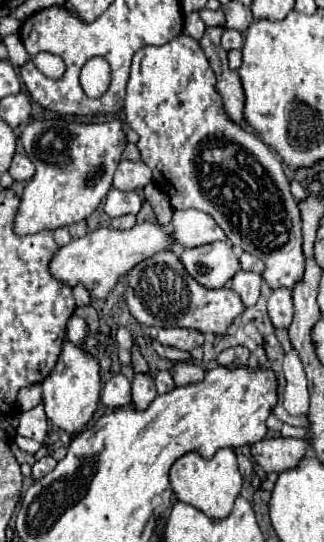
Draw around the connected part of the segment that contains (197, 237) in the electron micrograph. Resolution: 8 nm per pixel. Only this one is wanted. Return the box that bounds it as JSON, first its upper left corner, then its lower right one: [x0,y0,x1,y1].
[171,210,227,248]

